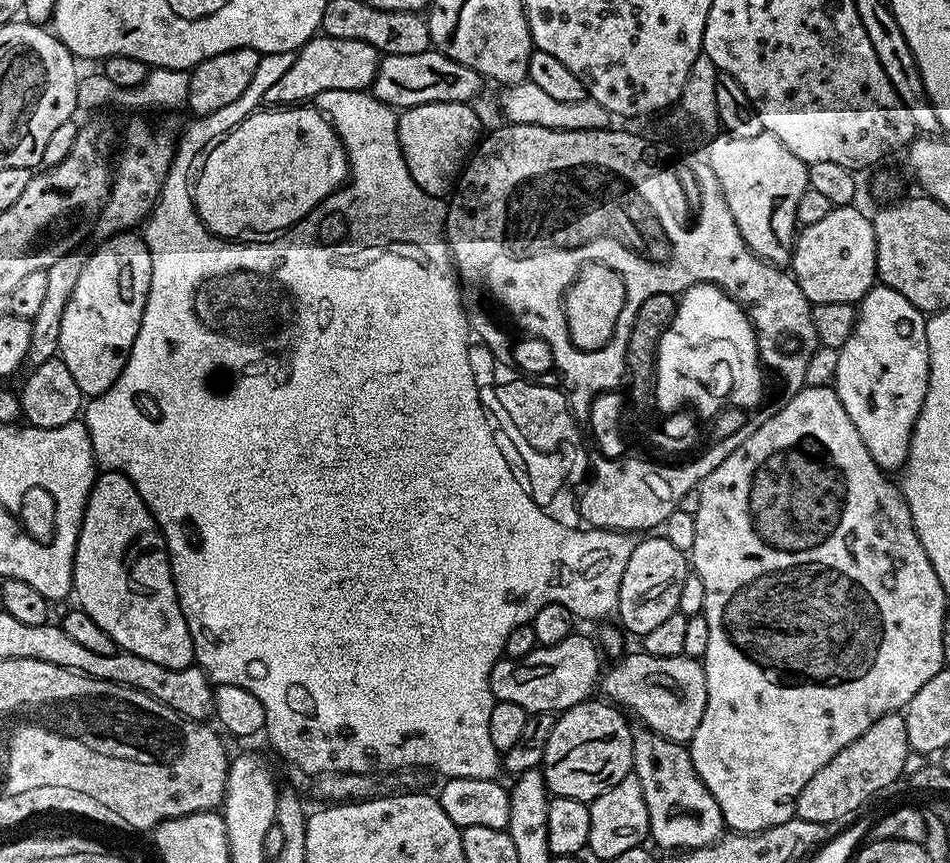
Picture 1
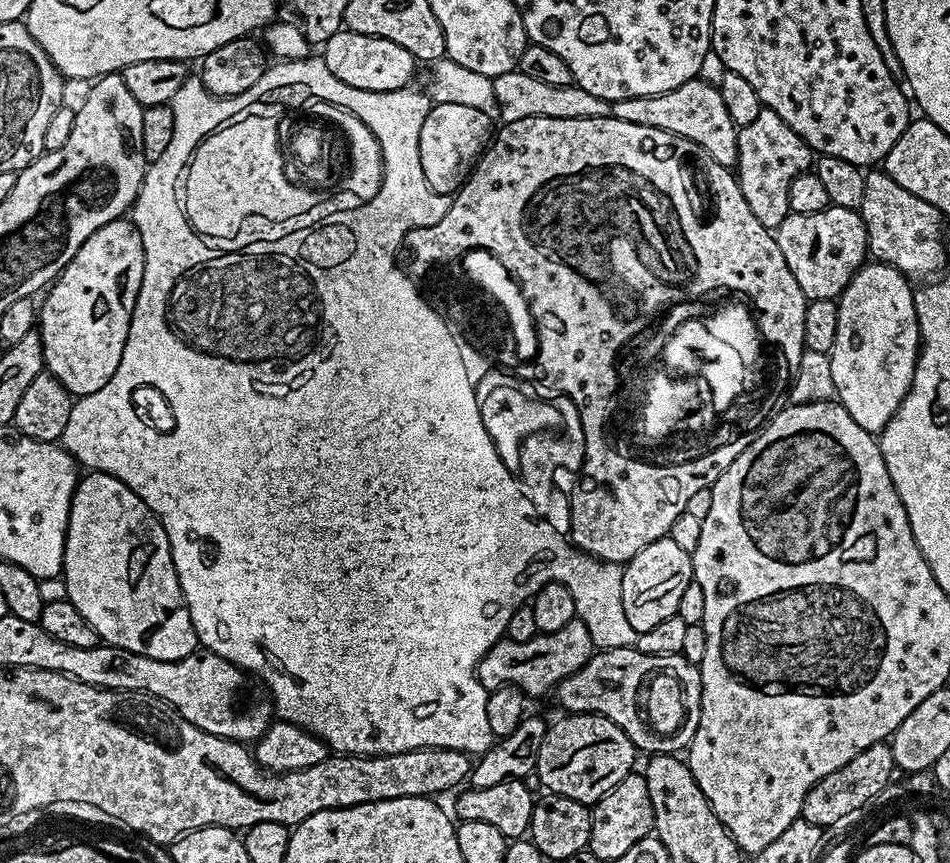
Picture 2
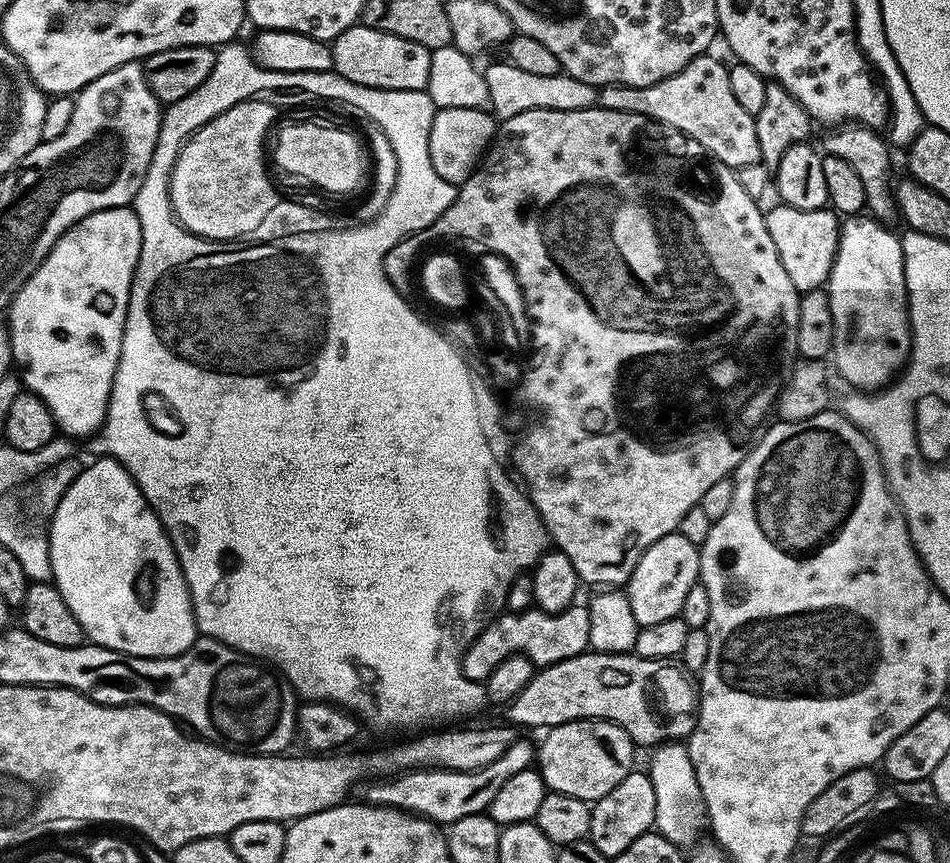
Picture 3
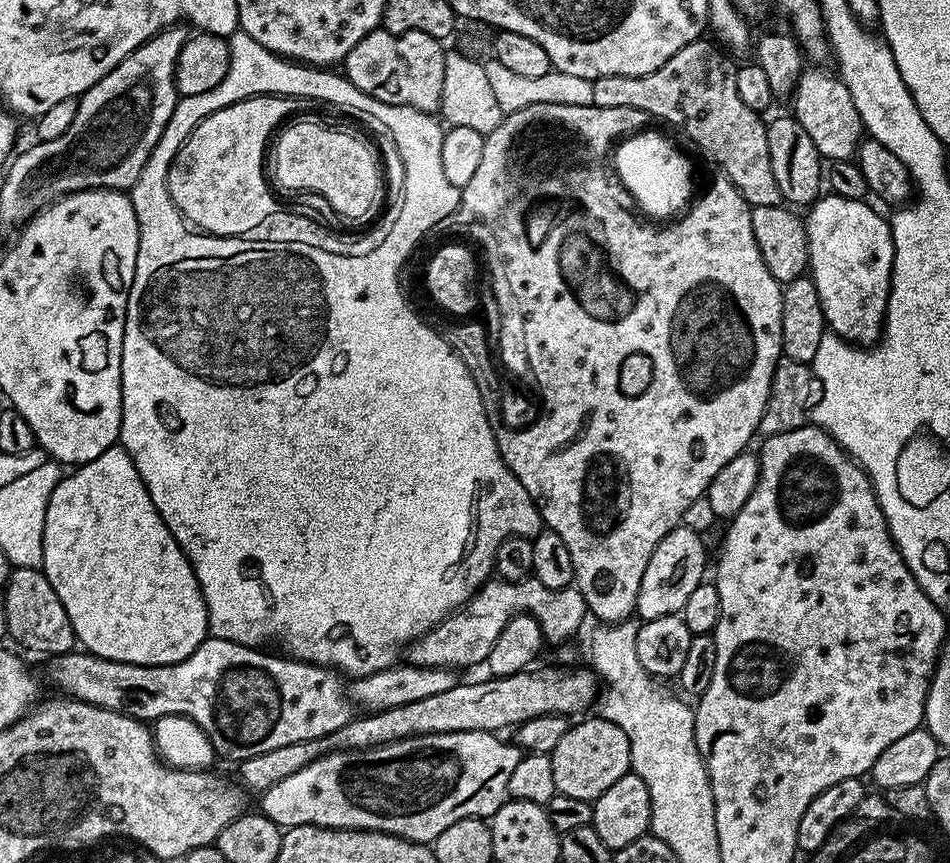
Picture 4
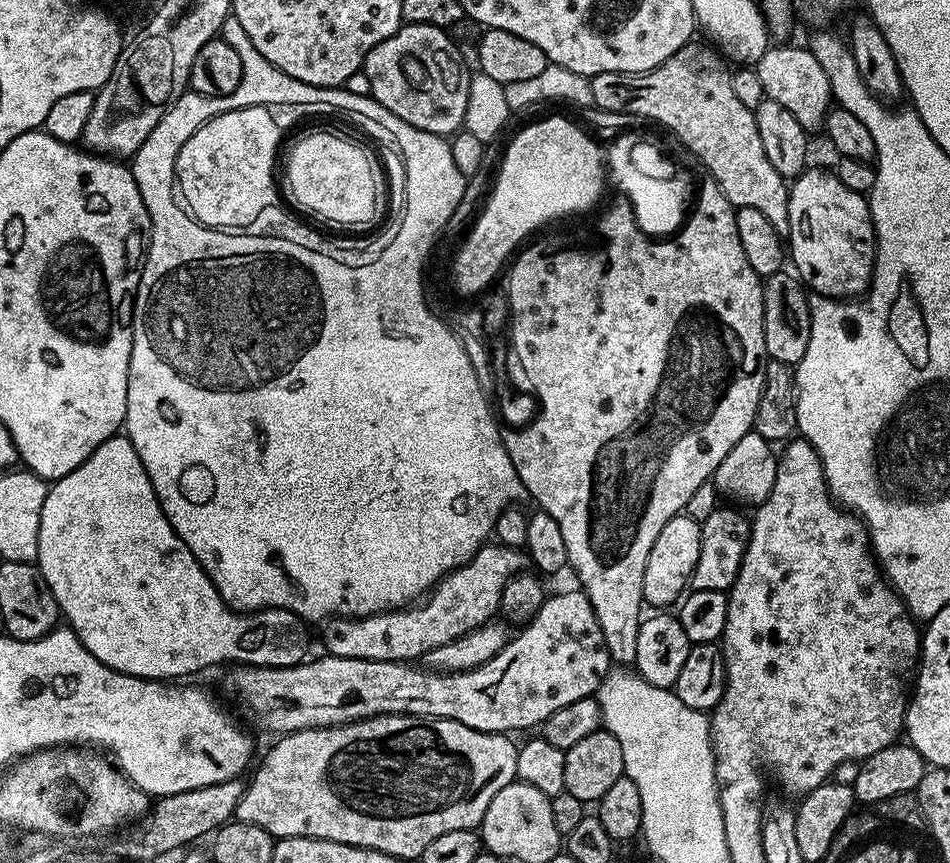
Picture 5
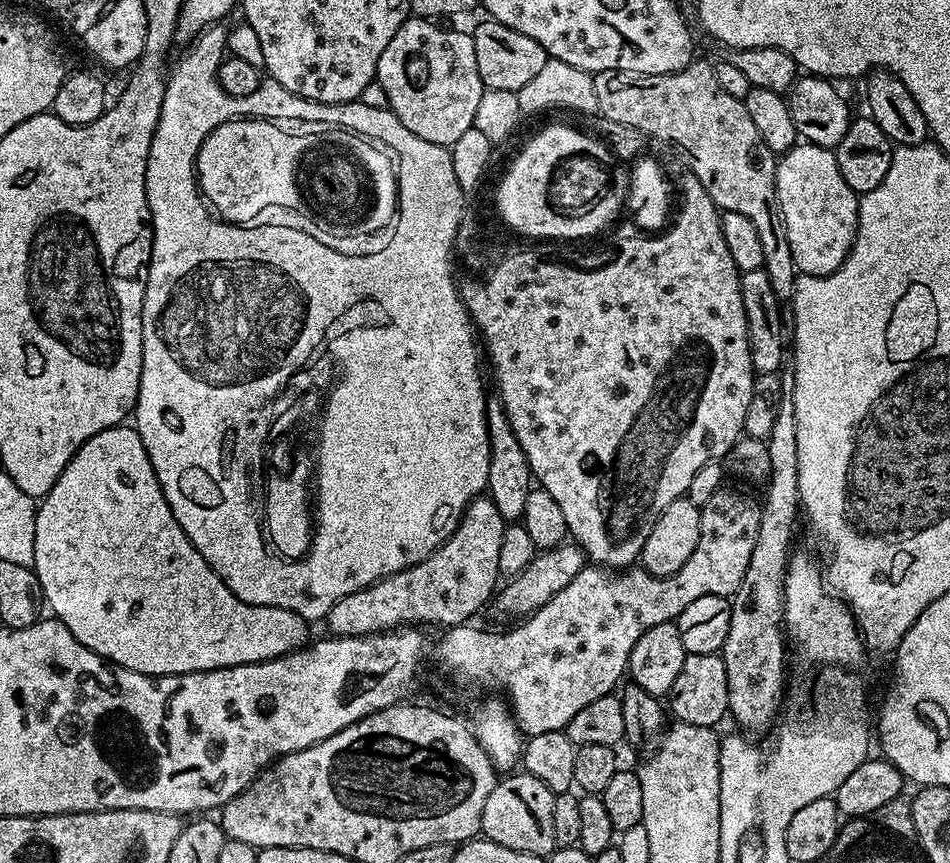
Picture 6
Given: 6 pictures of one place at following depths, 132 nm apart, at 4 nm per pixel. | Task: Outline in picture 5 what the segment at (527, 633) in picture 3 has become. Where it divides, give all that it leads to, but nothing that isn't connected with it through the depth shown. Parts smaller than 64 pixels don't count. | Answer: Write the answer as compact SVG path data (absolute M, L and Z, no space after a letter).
M489 542L476 551L474 558L470 558L470 562L466 562L462 567L448 573L435 588L431 589L430 594L425 595L422 602L415 606L405 606L391 612L379 612L377 616L361 616L359 618L337 616L323 621L323 651L329 656L338 658L419 661L427 652L434 650L434 646L446 646L446 642L454 642L470 630L493 619L500 612L500 599L502 590L506 590L506 582L518 575L519 572L525 571L529 564L527 551L511 548L499 542Z

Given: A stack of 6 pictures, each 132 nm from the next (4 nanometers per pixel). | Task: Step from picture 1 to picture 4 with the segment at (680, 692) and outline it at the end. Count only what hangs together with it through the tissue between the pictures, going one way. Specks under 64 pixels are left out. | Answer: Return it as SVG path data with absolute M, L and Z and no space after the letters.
M587 667L567 672L564 668L536 668L518 674L499 678L487 678L481 684L457 682L443 694L434 694L430 698L421 698L419 702L410 702L406 706L394 706L385 712L368 712L357 715L346 726L338 726L334 734L322 738L290 742L290 746L278 746L278 750L266 750L266 754L254 754L239 761L239 783L245 789L262 794L270 790L282 778L290 778L302 766L310 766L328 752L344 752L348 748L376 748L380 744L389 744L402 738L421 736L422 734L450 734L451 732L490 732L503 733L507 724L519 726L530 718L542 714L558 714L569 718L575 712L584 712L598 700L598 677L595 671Z

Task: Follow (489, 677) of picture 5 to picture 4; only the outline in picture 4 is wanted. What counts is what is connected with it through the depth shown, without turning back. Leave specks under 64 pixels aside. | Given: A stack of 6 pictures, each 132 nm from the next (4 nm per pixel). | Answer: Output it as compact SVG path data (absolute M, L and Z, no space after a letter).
M209 635L198 650L182 662L166 666L134 666L126 662L114 662L91 652L73 650L53 656L47 661L48 676L73 700L84 700L99 708L135 716L141 722L155 722L163 716L190 718L210 738L217 757L229 756L233 762L250 758L254 754L266 754L266 750L278 750L278 746L290 746L290 742L302 742L334 734L338 726L346 726L354 718L354 705L346 691L346 684L333 669L320 664L305 664L280 656L267 656L267 651L256 646L235 644Z

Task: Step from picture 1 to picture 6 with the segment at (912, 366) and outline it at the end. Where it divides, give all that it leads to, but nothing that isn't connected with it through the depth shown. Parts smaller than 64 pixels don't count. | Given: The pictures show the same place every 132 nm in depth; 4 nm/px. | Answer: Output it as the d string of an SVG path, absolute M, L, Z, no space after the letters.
M797 142L791 150L779 157L776 166L776 193L797 273L806 276L828 276L834 270L838 270L838 266L842 266L842 262L848 256L856 237L860 201L858 193L846 186L846 178L842 178L835 151L817 144Z

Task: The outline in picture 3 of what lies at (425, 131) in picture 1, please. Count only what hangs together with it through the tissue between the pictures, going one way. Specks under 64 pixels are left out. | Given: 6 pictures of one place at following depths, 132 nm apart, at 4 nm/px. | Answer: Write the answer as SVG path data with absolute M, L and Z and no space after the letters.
M462 106L433 111L428 126L428 160L438 170L438 178L454 185L466 183L480 167L484 153L496 138L498 121L491 111Z

